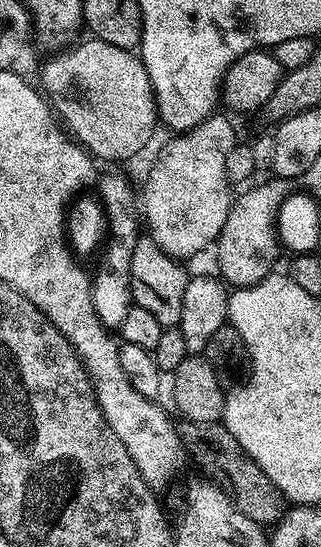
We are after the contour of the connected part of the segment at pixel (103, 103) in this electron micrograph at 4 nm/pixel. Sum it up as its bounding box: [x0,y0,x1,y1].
[40,37,158,162]

